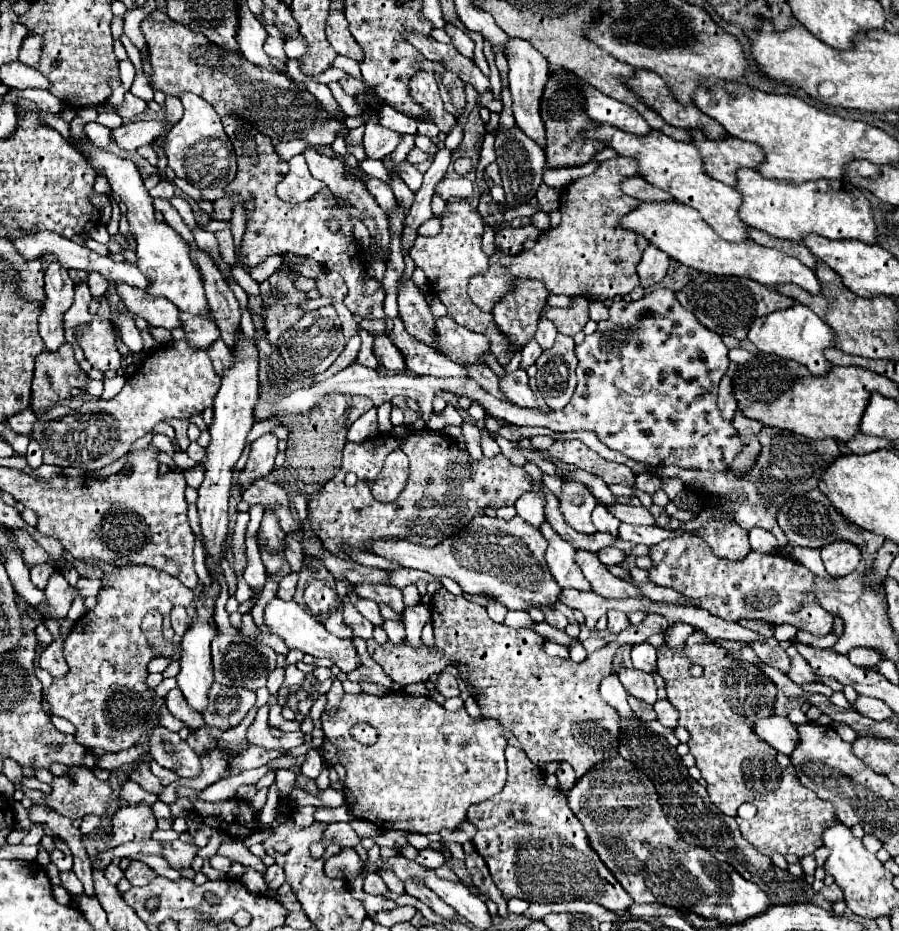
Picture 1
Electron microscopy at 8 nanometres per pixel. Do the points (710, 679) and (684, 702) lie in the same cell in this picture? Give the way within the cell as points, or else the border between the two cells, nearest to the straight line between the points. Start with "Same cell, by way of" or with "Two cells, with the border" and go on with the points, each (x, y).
Same cell, by way of (716, 685), (714, 692)

